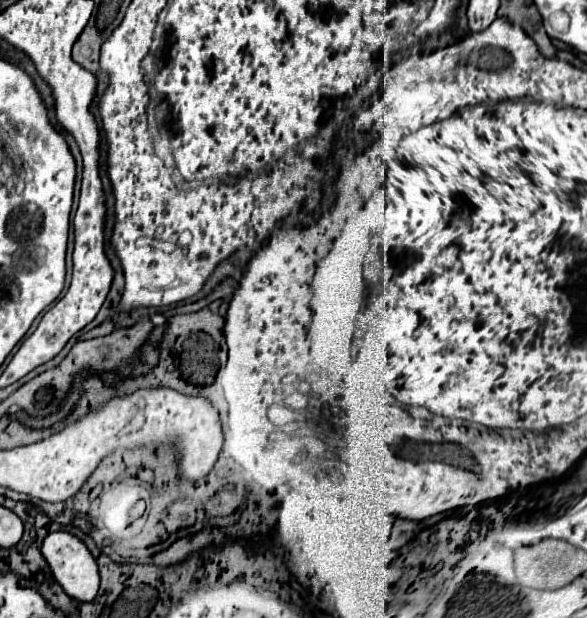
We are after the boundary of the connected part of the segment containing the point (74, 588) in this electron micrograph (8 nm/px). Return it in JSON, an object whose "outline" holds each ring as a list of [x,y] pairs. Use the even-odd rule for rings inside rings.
{"outline":[[[54,532],[48,534],[46,540],[42,542],[42,554],[46,556],[52,576],[58,580],[58,584],[62,584],[64,592],[76,600],[82,602],[90,602],[94,600],[98,586],[100,586],[100,574],[98,574],[98,564],[94,560],[94,556],[90,554],[90,550],[86,548],[86,544],[76,538],[70,532]]]}

